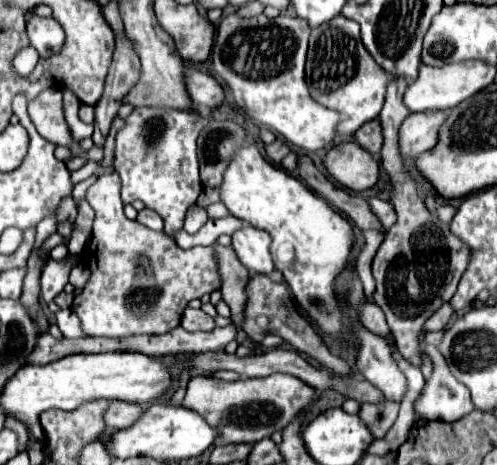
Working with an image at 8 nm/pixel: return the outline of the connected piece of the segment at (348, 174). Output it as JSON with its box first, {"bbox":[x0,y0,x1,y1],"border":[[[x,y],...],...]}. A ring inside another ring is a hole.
{"bbox":[324,140,380,192],"border":[[[354,140],[340,142],[338,146],[334,146],[326,154],[324,164],[342,186],[354,192],[372,188],[380,176],[378,160]]]}

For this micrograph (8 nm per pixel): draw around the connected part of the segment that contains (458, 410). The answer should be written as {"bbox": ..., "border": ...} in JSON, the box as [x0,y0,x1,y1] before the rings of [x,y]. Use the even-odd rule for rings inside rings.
{"bbox":[414,344,474,420],"border":[[[428,344],[424,346],[424,352],[434,360],[434,372],[414,402],[416,412],[426,416],[426,420],[458,420],[472,412],[474,406],[470,404],[468,388],[450,374],[442,356],[438,356],[438,350]]]}

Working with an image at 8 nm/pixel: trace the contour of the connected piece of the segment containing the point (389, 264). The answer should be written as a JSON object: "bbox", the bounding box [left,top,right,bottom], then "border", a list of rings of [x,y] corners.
{"bbox":[372,80,470,366],"border":[[[390,80],[386,102],[380,112],[380,122],[384,130],[384,148],[382,148],[382,168],[388,172],[392,190],[390,190],[390,204],[396,210],[396,224],[386,232],[384,242],[380,244],[374,262],[372,274],[376,280],[374,302],[386,314],[390,332],[394,334],[398,352],[418,366],[420,356],[420,336],[424,322],[444,304],[448,302],[462,274],[470,262],[470,248],[450,232],[448,224],[444,224],[436,214],[432,214],[422,196],[418,194],[412,176],[404,168],[404,158],[398,144],[398,130],[400,124],[406,120],[410,110],[404,106],[404,92],[408,84],[406,80]]]}

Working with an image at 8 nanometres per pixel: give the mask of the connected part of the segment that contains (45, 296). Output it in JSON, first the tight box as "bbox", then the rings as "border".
{"bbox":[40,260,70,302],"border":[[[48,260],[46,266],[42,268],[42,276],[40,276],[40,300],[42,302],[52,302],[54,296],[58,296],[64,286],[68,284],[68,274],[70,274],[70,264],[66,264],[66,260]]]}

